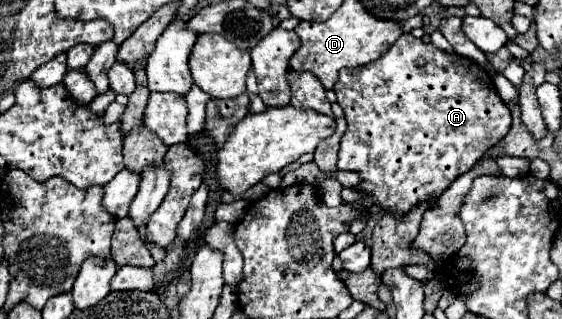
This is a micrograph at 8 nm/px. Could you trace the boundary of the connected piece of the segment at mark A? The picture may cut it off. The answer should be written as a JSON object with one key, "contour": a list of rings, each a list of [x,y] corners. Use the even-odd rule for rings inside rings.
{"contour":[[[402,34],[378,60],[368,62],[358,68],[340,70],[338,80],[334,84],[334,92],[338,96],[338,104],[344,108],[344,116],[348,122],[348,130],[340,140],[338,168],[340,170],[358,170],[362,176],[362,184],[358,190],[370,192],[374,196],[374,202],[386,210],[410,210],[412,206],[416,206],[416,202],[422,202],[424,198],[428,198],[428,194],[442,194],[452,184],[452,178],[468,172],[488,148],[492,148],[496,142],[500,142],[508,134],[510,124],[512,124],[510,110],[508,110],[508,106],[504,106],[504,102],[500,102],[500,96],[496,94],[496,88],[492,86],[492,78],[488,76],[488,72],[484,72],[478,64],[470,64],[468,60],[464,60],[456,54],[448,54],[448,52],[434,48],[432,44],[424,44],[420,38],[414,38],[412,34]],[[418,58],[424,60],[422,66],[418,66]]]}

